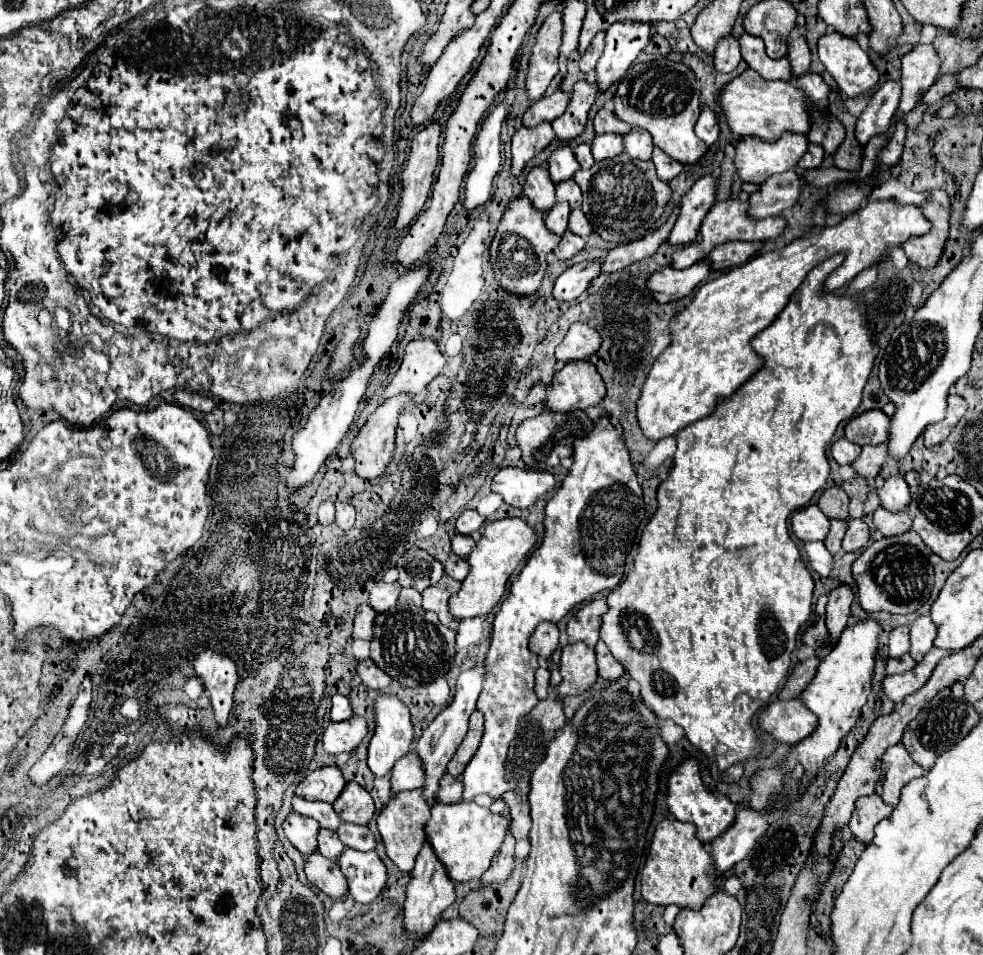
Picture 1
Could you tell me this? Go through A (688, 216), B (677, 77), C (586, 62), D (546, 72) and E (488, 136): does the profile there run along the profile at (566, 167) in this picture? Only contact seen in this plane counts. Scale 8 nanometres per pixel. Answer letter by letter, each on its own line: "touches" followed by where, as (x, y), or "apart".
A: apart
B: apart
C: apart
D: apart
E: apart

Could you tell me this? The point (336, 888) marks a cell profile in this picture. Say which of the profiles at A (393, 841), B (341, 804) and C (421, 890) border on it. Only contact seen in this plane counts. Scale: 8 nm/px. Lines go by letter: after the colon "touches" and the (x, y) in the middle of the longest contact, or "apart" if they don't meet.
A: apart
B: apart
C: apart

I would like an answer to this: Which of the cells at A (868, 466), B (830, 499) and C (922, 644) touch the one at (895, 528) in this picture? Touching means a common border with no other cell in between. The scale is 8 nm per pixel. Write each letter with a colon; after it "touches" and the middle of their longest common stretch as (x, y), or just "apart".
A: apart
B: apart
C: apart

